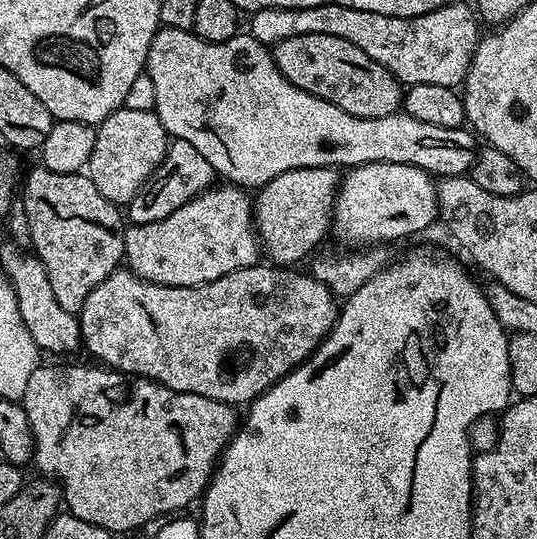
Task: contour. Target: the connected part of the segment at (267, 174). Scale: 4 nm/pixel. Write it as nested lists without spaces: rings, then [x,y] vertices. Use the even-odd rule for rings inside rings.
[[[160,27],[149,46],[145,70],[149,74],[149,78],[153,78],[153,87],[155,87],[157,97],[153,111],[157,114],[157,118],[161,118],[161,126],[165,126],[168,137],[189,142],[189,146],[194,146],[209,162],[209,166],[213,166],[215,173],[222,179],[223,176],[227,179],[224,181],[244,190],[258,190],[273,178],[277,178],[277,174],[285,174],[285,170],[297,170],[298,168],[350,170],[362,164],[393,162],[405,166],[417,166],[421,170],[431,173],[432,177],[442,178],[445,176],[466,176],[475,166],[477,136],[474,131],[468,130],[466,127],[450,128],[449,126],[433,126],[430,122],[417,122],[417,118],[408,116],[403,110],[389,114],[385,118],[357,118],[353,114],[349,114],[349,110],[341,110],[341,106],[333,106],[333,102],[325,102],[325,98],[317,98],[313,94],[293,86],[293,82],[289,82],[289,78],[285,78],[285,74],[281,74],[281,70],[277,70],[277,62],[272,49],[268,45],[254,40],[250,34],[240,34],[225,42],[209,42],[195,35],[194,31],[185,28]]]

